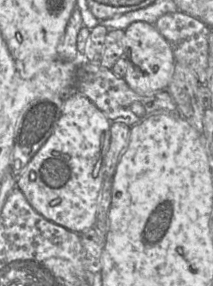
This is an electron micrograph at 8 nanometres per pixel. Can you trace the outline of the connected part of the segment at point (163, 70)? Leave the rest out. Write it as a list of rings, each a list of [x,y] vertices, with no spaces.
[[[138,21],[124,30],[124,55],[127,70],[124,80],[138,94],[150,94],[167,90],[170,84],[175,58],[169,42],[160,34],[153,24]]]

